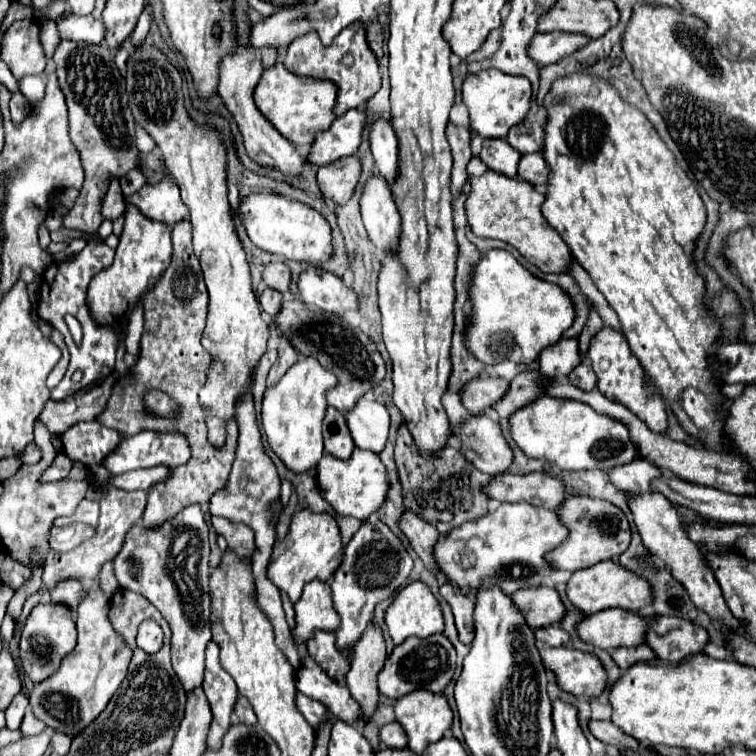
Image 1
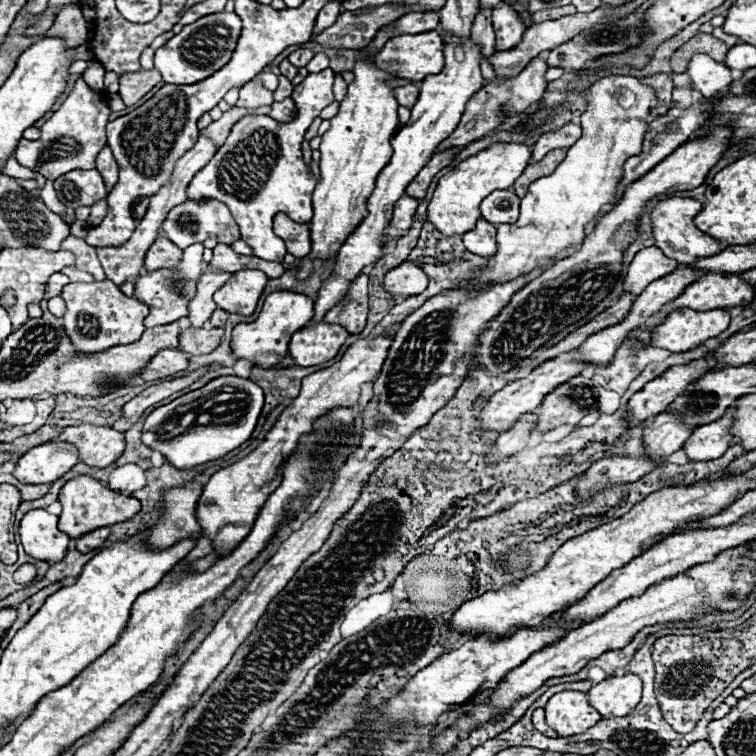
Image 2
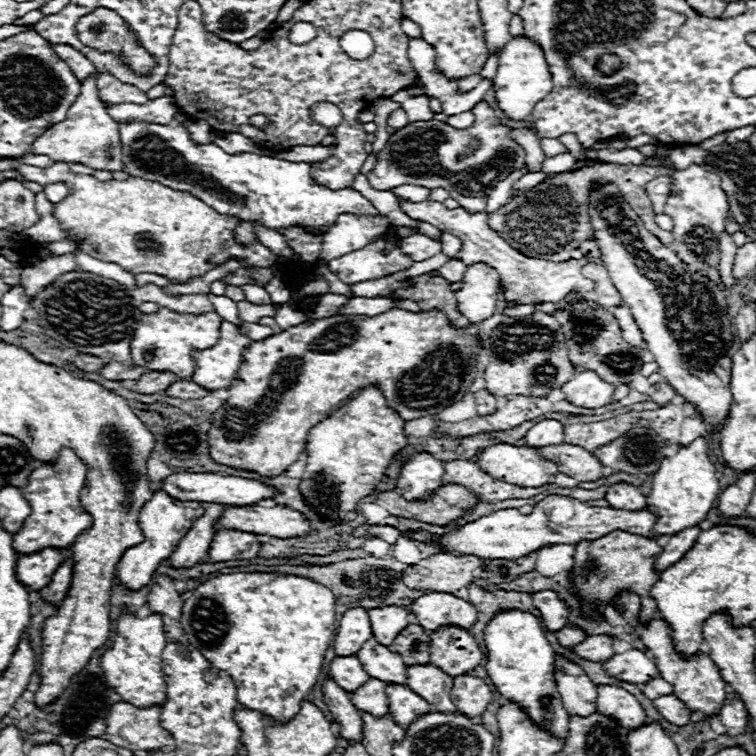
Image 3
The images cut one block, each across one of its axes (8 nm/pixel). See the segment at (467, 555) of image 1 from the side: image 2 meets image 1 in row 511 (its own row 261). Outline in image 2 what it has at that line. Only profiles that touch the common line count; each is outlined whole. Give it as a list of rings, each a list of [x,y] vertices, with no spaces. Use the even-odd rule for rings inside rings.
[[[608,76],[596,80],[582,96],[588,102],[588,108],[582,114],[582,136],[568,148],[568,156],[548,178],[530,184],[530,190],[520,204],[520,218],[514,224],[498,226],[494,266],[482,268],[476,278],[466,284],[484,286],[490,282],[514,280],[550,264],[568,246],[582,244],[586,224],[592,222],[604,204],[614,200],[626,158],[642,150],[654,90],[634,76]]]

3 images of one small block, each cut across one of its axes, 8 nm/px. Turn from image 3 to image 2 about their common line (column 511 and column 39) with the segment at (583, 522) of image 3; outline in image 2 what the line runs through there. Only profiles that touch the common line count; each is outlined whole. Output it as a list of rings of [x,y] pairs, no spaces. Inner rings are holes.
[[[38,508],[30,510],[20,522],[20,540],[26,550],[36,560],[60,562],[70,544],[70,536],[58,530],[58,516]]]

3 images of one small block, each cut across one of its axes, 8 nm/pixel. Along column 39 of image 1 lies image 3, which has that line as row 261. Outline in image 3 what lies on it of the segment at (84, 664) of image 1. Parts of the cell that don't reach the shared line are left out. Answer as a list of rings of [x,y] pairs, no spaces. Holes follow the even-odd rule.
[[[690,164],[684,170],[676,170],[672,174],[672,186],[666,200],[664,214],[674,220],[674,252],[680,256],[682,262],[704,268],[704,266],[718,266],[720,252],[718,252],[718,238],[724,232],[728,222],[728,198],[720,188],[720,176],[704,170],[698,164]]]

